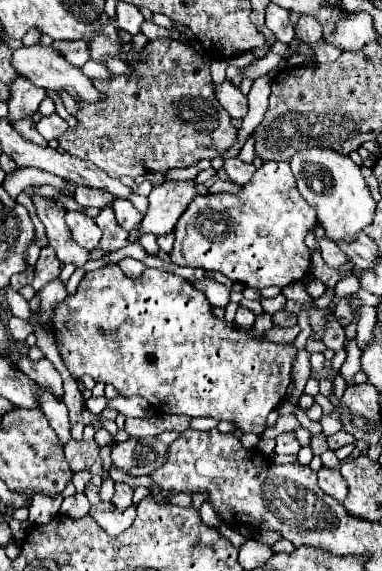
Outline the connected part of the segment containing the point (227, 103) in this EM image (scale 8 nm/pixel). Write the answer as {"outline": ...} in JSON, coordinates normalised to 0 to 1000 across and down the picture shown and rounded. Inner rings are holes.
{"outline":[[[586,140],[576,147],[555,144],[555,158],[565,175],[576,179],[576,186],[607,203],[607,207],[639,207],[639,200],[649,196],[649,175],[644,168],[628,161],[628,154],[618,154],[607,144]]]}

